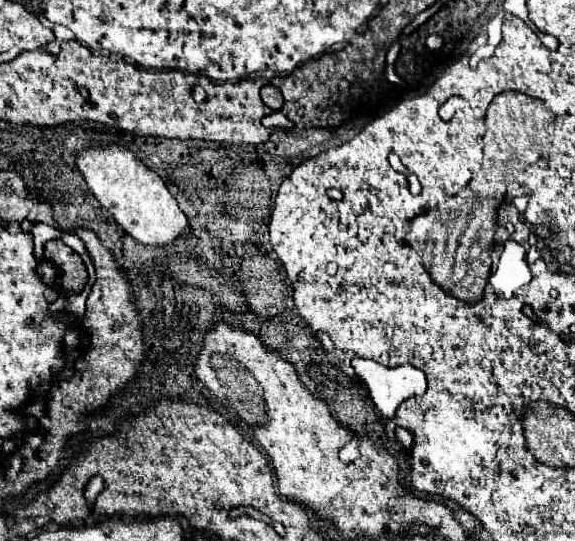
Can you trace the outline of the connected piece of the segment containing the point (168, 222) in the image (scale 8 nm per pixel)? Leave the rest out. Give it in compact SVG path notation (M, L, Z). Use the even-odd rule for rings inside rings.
M116 144L108 148L90 148L78 154L78 170L96 200L116 218L116 222L138 242L148 246L168 246L184 230L190 230L186 214L168 192L162 178L138 162L136 154Z

